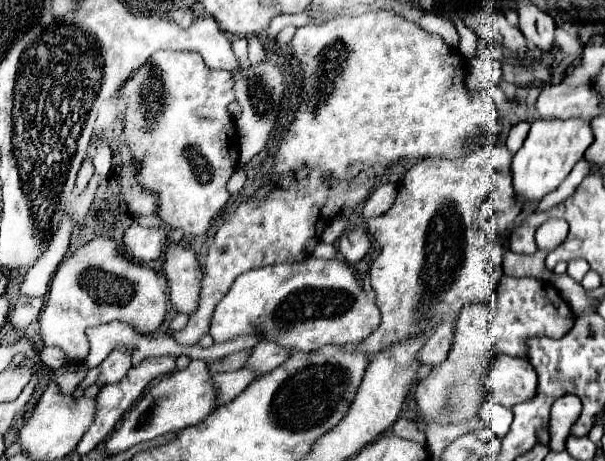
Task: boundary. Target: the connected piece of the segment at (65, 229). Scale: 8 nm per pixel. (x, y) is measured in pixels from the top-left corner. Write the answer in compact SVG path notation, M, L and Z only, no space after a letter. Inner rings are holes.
M64 214L64 218L60 220L60 226L58 226L58 232L54 232L50 244L46 246L46 252L42 252L42 256L26 272L24 282L20 286L22 294L36 298L36 296L44 296L48 292L48 284L68 250L72 230L74 230L74 220L70 214Z

